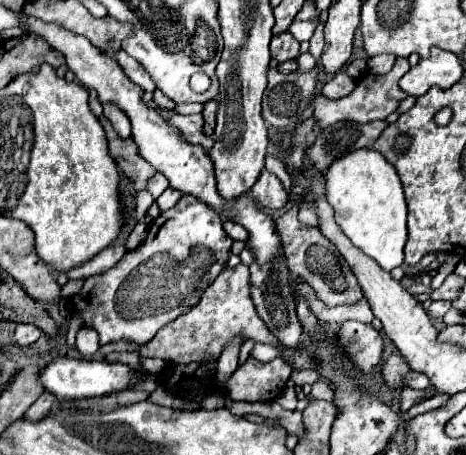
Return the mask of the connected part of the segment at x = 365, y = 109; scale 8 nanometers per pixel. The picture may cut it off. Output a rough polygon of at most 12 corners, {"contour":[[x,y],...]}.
{"contour":[[396,58],[388,74],[364,72],[340,100],[316,96],[320,128],[340,120],[386,120],[406,98]]}

